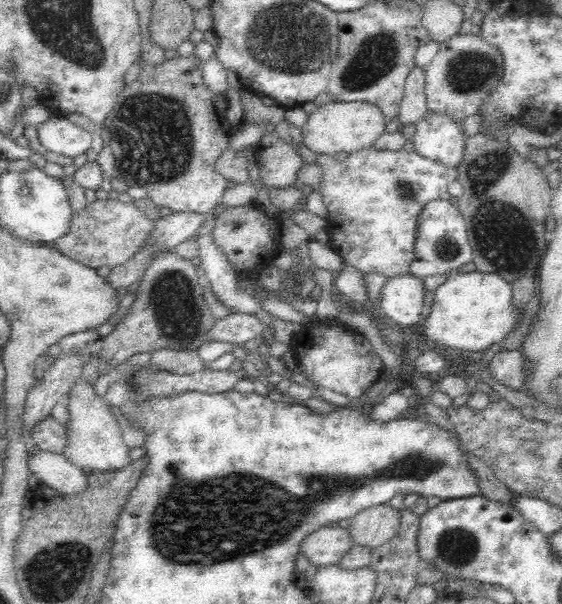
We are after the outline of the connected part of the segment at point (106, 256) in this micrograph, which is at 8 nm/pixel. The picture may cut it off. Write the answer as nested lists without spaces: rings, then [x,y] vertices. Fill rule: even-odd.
[[[96,199],[71,215],[67,233],[53,241],[55,249],[65,257],[91,269],[105,267],[115,269],[139,253],[155,229],[155,221],[149,219],[134,205],[115,199]]]

